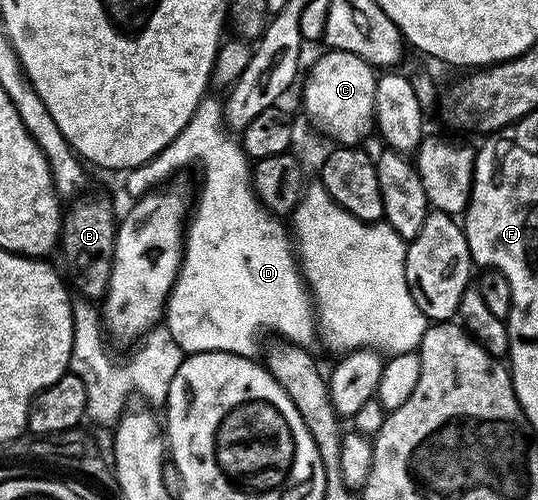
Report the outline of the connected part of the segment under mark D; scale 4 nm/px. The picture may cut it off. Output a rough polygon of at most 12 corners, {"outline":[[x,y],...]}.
{"outline":[[201,99],[132,197],[200,162],[168,294],[185,353],[318,335],[290,231],[221,100]]}

